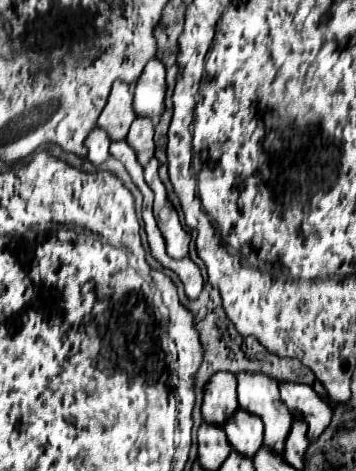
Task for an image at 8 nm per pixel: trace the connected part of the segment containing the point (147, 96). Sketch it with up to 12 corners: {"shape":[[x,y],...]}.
{"shape":[[150,59],[134,85],[134,111],[158,119],[166,73]]}

